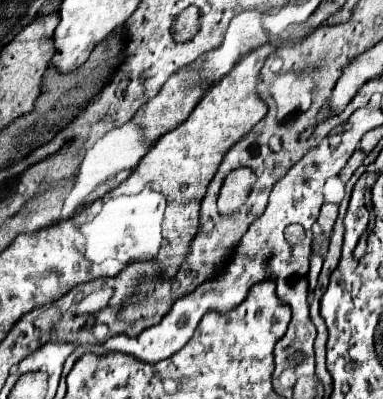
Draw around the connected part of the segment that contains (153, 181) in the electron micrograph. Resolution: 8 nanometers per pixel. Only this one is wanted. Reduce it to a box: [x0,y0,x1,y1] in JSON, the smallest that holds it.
[123,45,273,279]

